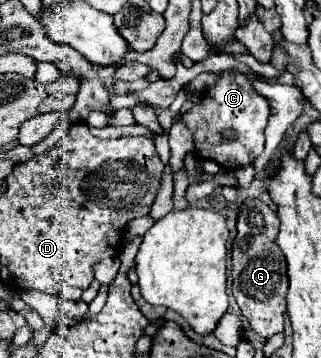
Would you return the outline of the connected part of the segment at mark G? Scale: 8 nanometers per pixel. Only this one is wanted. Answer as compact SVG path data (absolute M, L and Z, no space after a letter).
M244 199L236 219L236 239L232 245L232 295L242 311L242 317L248 321L248 327L242 329L240 337L248 341L248 329L258 337L270 339L272 335L284 331L284 313L286 313L286 291L288 275L284 253L276 245L280 231L280 219L260 199Z

